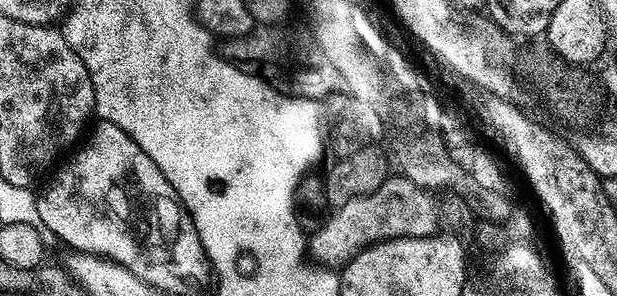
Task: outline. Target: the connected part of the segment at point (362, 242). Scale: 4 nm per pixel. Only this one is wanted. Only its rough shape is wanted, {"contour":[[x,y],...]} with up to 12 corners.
{"contour":[[385,184],[333,210],[307,240],[342,269],[376,243],[435,234],[437,202]]}

